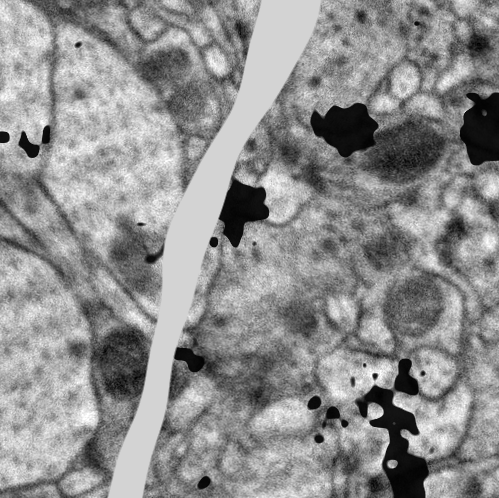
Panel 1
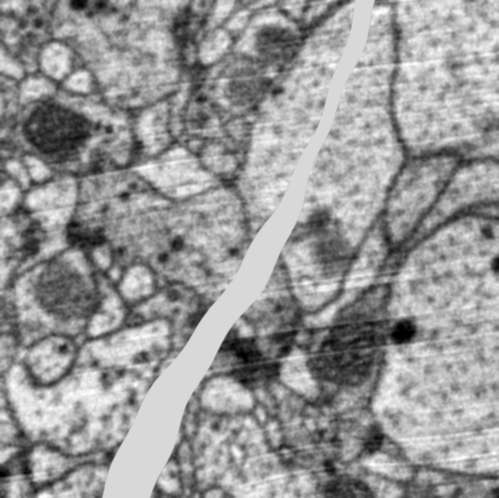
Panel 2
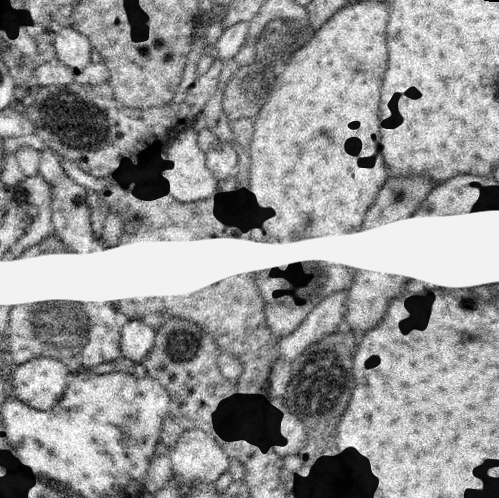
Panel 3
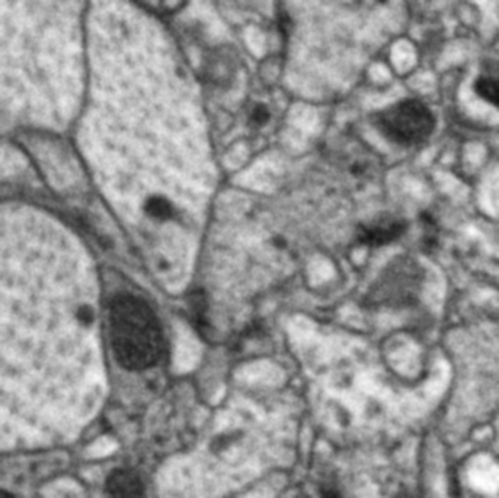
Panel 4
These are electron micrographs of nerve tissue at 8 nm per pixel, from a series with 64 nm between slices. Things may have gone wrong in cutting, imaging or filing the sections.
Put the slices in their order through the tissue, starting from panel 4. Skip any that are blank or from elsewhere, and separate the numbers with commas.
4, 2, 1, 3

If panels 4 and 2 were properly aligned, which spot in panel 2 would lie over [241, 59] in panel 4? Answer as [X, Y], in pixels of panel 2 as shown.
[223, 66]

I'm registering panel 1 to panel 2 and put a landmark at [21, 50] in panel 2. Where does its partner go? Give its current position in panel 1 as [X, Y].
[435, 65]

